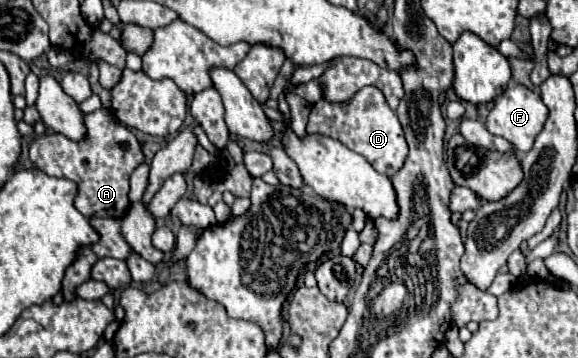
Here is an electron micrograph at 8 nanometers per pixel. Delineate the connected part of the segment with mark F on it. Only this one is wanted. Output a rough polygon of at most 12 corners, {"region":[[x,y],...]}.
{"region":[[510,85],[486,127],[528,153],[550,113],[540,95]]}

